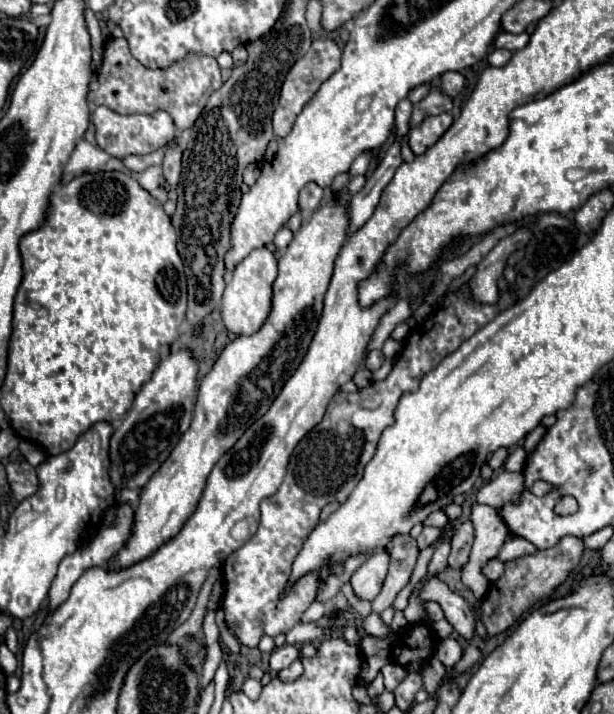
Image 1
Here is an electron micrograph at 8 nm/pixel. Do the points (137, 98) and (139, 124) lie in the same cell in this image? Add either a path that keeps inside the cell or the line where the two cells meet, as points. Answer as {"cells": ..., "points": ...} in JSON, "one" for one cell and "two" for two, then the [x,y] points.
{"cells":"two","points":[[93,107],[106,106],[113,110],[113,112],[122,115],[153,115],[157,110],[164,110],[173,119],[178,132]]}

